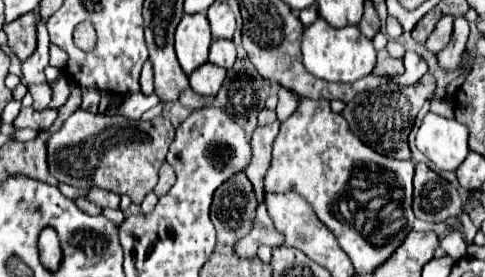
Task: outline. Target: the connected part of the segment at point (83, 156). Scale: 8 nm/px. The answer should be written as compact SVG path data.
M77 109L63 127L47 139L47 165L49 173L61 183L73 187L103 187L119 195L129 195L135 205L141 205L143 197L157 185L157 171L173 139L175 127L165 117L133 121Z

